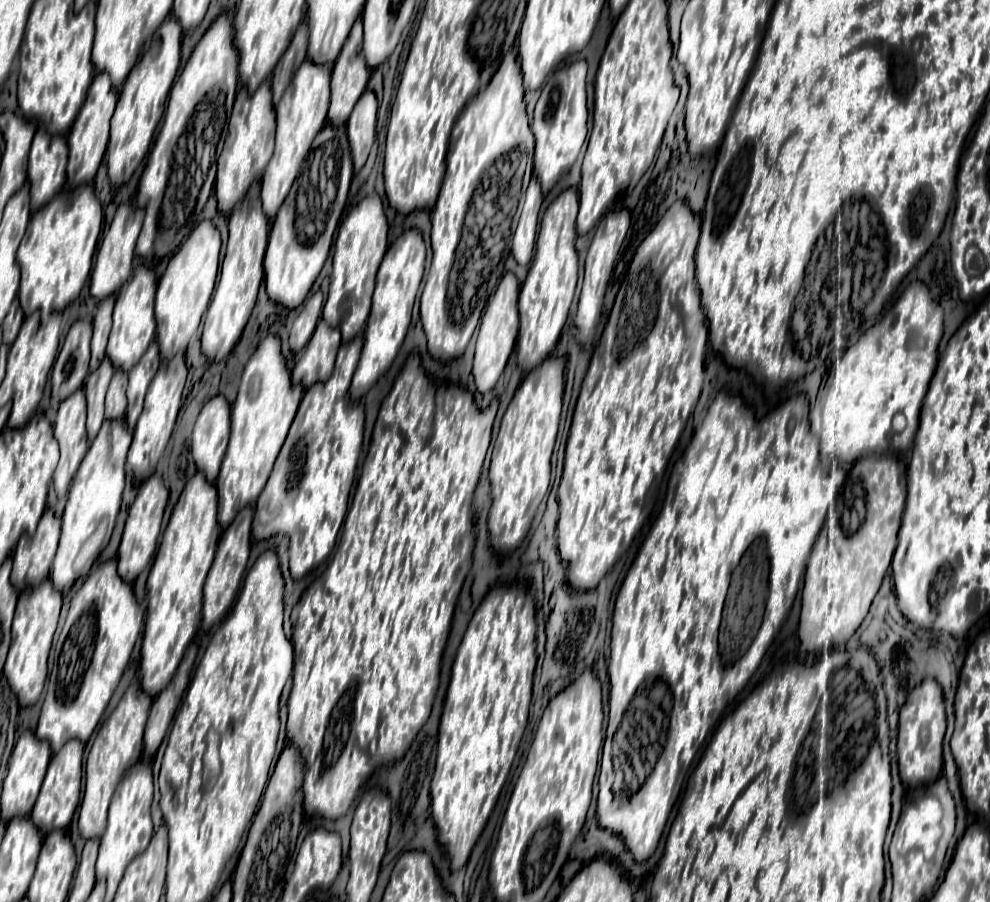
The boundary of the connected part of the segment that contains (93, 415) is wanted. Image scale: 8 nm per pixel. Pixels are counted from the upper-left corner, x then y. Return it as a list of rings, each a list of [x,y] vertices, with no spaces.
[[[107,357],[101,359],[101,365],[97,367],[97,373],[89,373],[85,379],[85,397],[87,397],[87,433],[89,441],[97,435],[101,423],[103,423],[103,399],[107,385],[111,381],[115,367]]]

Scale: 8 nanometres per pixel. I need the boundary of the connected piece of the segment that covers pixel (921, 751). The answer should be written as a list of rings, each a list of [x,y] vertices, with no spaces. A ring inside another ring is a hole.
[[[923,679],[915,689],[907,695],[905,705],[899,715],[899,773],[907,787],[919,787],[931,783],[941,773],[943,755],[941,745],[947,729],[945,719],[945,699],[943,689],[935,679]]]

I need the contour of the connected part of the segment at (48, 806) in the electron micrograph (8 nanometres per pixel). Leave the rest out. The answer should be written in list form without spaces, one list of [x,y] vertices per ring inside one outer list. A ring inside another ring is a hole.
[[[69,739],[53,757],[47,767],[47,775],[43,779],[39,797],[31,811],[31,821],[41,829],[41,833],[49,833],[55,829],[69,827],[73,813],[79,803],[81,793],[81,761],[83,761],[83,743],[77,739]]]

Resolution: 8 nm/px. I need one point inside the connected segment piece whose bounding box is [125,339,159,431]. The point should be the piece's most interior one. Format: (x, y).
(140, 376)

